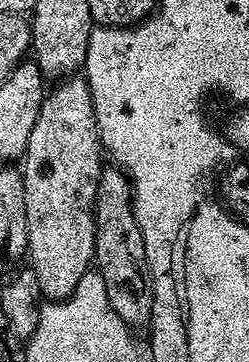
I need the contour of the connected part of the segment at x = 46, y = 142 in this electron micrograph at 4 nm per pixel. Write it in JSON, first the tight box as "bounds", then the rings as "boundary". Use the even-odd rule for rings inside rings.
{"bounds":[22,73,102,301],"boundary":[[[77,73],[65,77],[47,92],[40,106],[38,121],[30,129],[30,141],[22,156],[22,174],[26,189],[26,229],[28,230],[27,262],[38,277],[41,296],[48,301],[68,299],[93,266],[96,257],[96,186],[100,180],[102,144],[94,113],[94,101],[88,80]]]}

